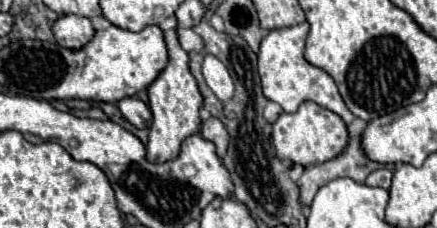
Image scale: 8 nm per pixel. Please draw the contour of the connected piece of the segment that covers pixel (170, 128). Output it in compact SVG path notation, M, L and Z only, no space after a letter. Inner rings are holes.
M166 30L164 40L168 46L170 60L166 68L158 74L158 78L148 86L148 106L152 110L154 120L150 126L150 138L146 146L148 160L160 162L160 164L176 158L176 154L180 152L180 142L200 130L200 124L202 124L200 108L204 104L204 98L198 90L198 82L190 74L190 68L188 68L188 60L190 60L188 52L182 50L176 30Z

